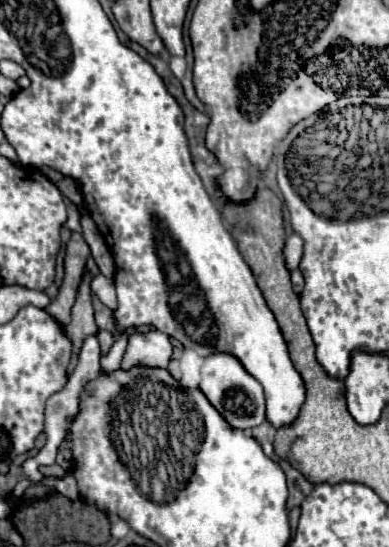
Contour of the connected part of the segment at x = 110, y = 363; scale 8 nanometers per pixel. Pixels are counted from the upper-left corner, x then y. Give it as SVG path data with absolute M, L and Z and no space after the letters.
M122 334L122 336L114 342L112 350L100 360L100 366L102 366L102 372L104 372L104 374L112 374L114 370L120 368L120 362L122 362L122 354L124 354L124 350L126 350L126 334Z

